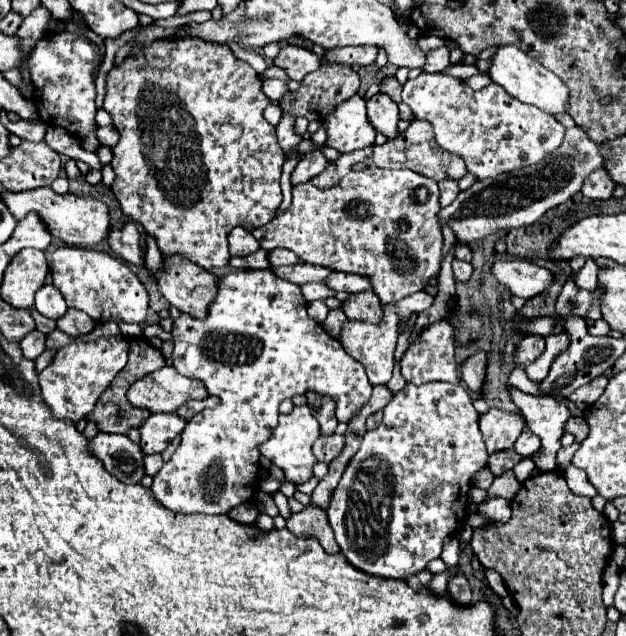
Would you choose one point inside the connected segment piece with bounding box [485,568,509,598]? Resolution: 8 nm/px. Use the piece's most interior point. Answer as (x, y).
(495, 581)

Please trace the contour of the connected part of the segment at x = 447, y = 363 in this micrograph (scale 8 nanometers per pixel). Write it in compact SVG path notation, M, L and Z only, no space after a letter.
M435 321L421 329L419 337L413 339L405 355L403 355L403 373L407 383L423 385L429 381L449 381L459 383L457 363L455 363L455 331L447 321Z

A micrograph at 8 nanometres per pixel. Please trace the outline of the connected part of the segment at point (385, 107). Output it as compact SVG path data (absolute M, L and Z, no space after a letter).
M377 93L375 97L371 97L367 101L367 117L369 123L375 127L377 133L383 133L389 141L399 137L399 109L397 105L391 101L391 97Z

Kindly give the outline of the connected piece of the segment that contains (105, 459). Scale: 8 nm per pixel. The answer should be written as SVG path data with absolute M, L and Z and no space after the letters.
M99 431L89 441L89 453L95 455L103 467L123 483L139 483L145 475L143 451L127 435Z

